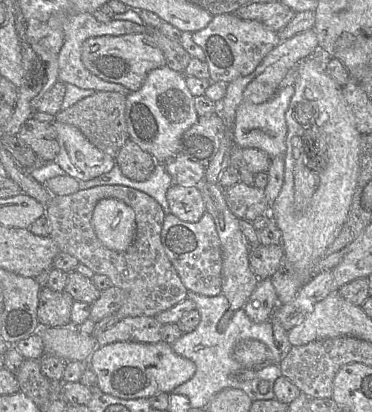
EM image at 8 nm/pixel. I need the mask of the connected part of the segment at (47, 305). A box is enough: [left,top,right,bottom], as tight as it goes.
[37,286,72,327]

